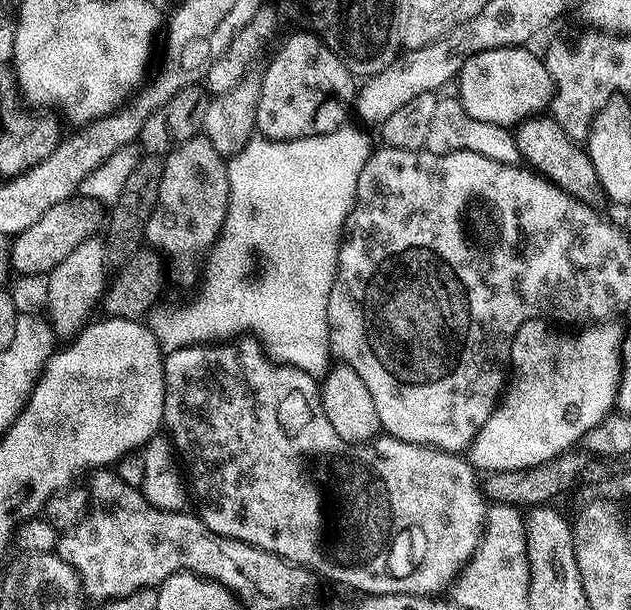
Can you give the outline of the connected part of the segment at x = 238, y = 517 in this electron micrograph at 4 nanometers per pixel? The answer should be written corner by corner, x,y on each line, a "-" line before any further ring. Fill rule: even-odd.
237,335
232,339
222,340
220,343
188,345
182,349
168,350
165,353
165,419
163,429
169,440
173,442
173,448
183,466
192,504
193,501
197,504
196,516
200,517
201,522
209,530
224,537
239,539
243,543
254,545
268,553
279,555
284,561
290,561
293,565
311,566
314,574
319,569
325,569
325,561
321,561
321,557
325,557
325,526
331,521
318,520
318,517
325,517
325,502
336,501
332,514
337,518
341,514
341,505
345,505
345,501
337,501
341,489
345,489
345,497
349,497
349,493
365,493
365,497
373,497
373,493
381,493
381,497
389,497
389,501
393,501
393,525
401,525
401,529
409,529
408,533
411,533
411,537
413,537
411,549
417,555
413,557
413,563
411,563
413,565
411,577
405,579
405,583
403,583
403,579
393,579
393,577
385,575
385,569
387,569
385,561
387,561
387,555
391,549
391,541
399,534
393,533
393,537
381,537
381,533
377,533
377,537
373,537
373,533
365,533
365,537
349,537
349,541
341,541
341,545
345,545
345,553
333,553
333,557
337,557
337,569
345,569
345,577
349,577
349,581
353,581
353,589
356,589
358,594
440,594
469,562
475,547
481,542
481,530
485,528
487,498
479,477
477,481
476,475
478,476
478,474
475,472
474,466
464,456
448,453
446,449
434,449
431,445
407,443
388,435
378,435
363,445
352,445
339,439
339,435
335,435
335,427
331,427
331,423
327,423
327,415
321,406
318,378
303,372
302,369
296,369
293,365
282,365
274,361
266,353
264,345
252,335
-
365,557
369,557
369,569
365,569
365,565
361,565
361,561
365,561

